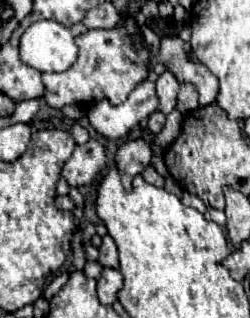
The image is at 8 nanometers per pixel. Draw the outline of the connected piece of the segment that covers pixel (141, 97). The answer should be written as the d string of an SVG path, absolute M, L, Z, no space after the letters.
M143 80L131 90L129 98L121 106L111 106L109 100L101 100L89 108L87 118L99 134L109 140L119 140L157 108L159 98L155 94L155 82Z

